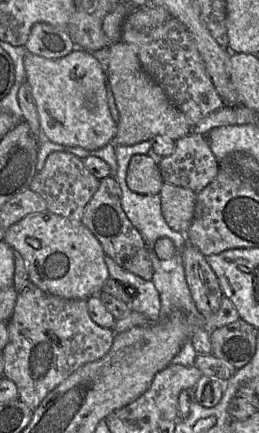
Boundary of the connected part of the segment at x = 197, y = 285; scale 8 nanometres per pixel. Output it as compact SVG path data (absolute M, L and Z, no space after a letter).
M187 241L182 259L186 281L196 308L204 316L217 312L223 293L206 256Z

